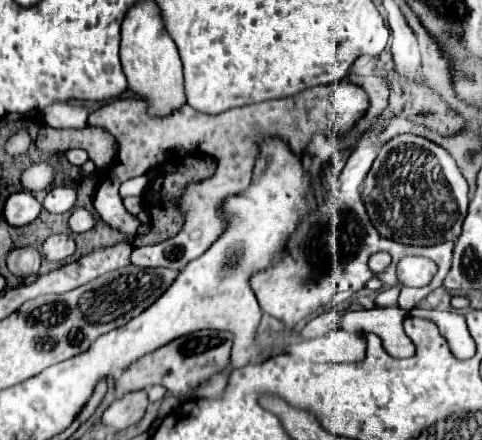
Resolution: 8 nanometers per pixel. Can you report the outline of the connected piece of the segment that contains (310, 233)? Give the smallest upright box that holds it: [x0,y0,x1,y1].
[251,119,454,331]

